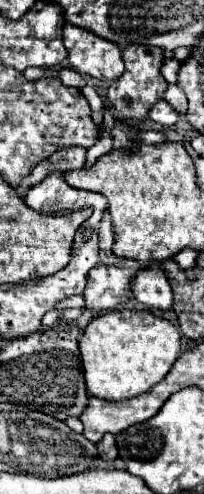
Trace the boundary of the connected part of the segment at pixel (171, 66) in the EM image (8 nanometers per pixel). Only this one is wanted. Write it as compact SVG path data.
M166 59L161 68L161 74L169 84L176 84L181 62L176 59Z

